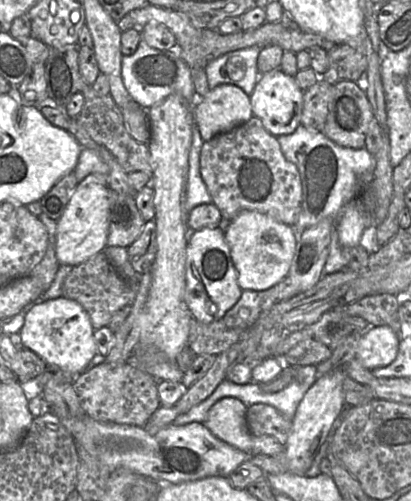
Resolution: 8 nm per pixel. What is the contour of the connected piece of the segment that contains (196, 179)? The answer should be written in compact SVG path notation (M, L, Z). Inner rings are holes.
M194 126L188 159L189 166L185 202L187 213L198 205L212 204L212 198L200 173L200 153L204 142L198 128Z

